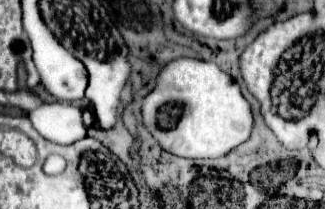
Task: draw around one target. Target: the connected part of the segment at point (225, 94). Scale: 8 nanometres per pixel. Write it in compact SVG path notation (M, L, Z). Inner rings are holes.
M182 57L170 61L162 69L156 89L144 97L142 121L164 151L188 159L212 159L224 157L248 141L254 125L254 115L250 103L240 91L240 85L216 63ZM164 105L176 105L182 109L178 119L170 121L168 127L158 125L158 111Z

